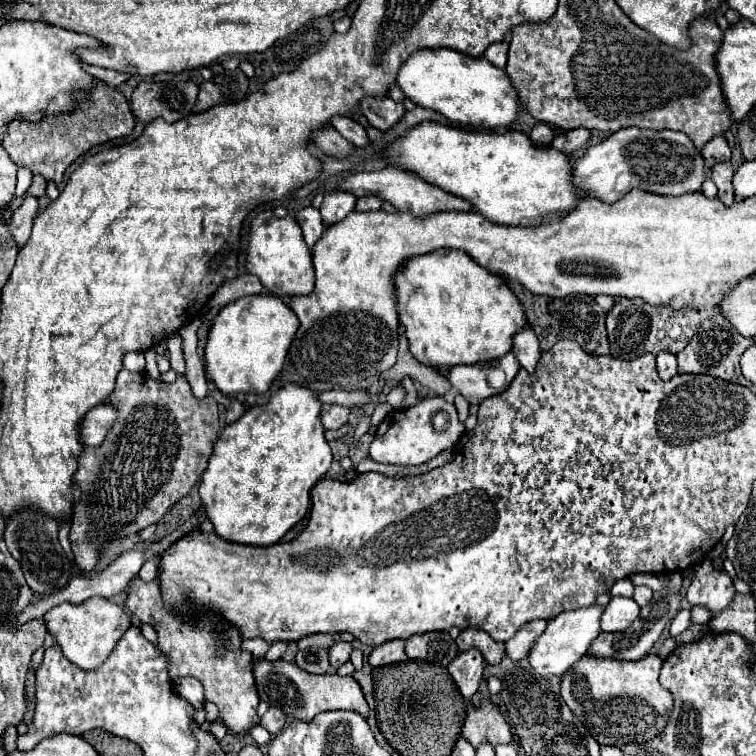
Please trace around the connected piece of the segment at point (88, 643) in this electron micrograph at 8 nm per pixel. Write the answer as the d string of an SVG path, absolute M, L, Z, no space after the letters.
M102 597L86 599L86 603L78 603L78 605L62 603L54 609L50 609L42 617L42 621L44 621L48 633L60 645L64 657L82 669L96 669L116 647L122 633L132 625L130 615L122 607L118 607L110 599L102 599Z

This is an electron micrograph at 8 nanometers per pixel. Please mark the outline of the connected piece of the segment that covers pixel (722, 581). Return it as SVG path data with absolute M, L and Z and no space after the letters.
M704 559L702 565L698 563L698 567L694 567L694 571L696 573L688 587L686 599L692 605L704 605L714 615L718 615L720 611L724 611L730 605L730 601L736 593L730 575L722 567L716 567L710 559Z

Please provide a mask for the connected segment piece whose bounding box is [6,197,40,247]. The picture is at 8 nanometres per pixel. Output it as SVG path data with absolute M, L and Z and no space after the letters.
M24 197L22 205L14 211L12 219L8 219L8 229L16 241L18 247L22 247L22 243L26 243L26 239L30 237L32 231L32 219L38 215L38 199L36 197Z

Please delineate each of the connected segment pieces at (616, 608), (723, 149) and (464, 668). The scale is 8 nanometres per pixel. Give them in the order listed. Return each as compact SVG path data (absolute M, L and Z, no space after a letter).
M612 597L602 613L602 631L624 631L640 613L640 607L634 599Z
M722 135L710 139L710 141L702 147L702 157L706 159L706 169L712 169L716 163L730 161L730 147L728 147L726 139L724 139Z
M468 649L456 655L456 659L448 665L448 671L452 679L456 681L462 697L466 703L470 703L470 697L476 693L478 683L482 679L484 671L484 657L478 649Z

